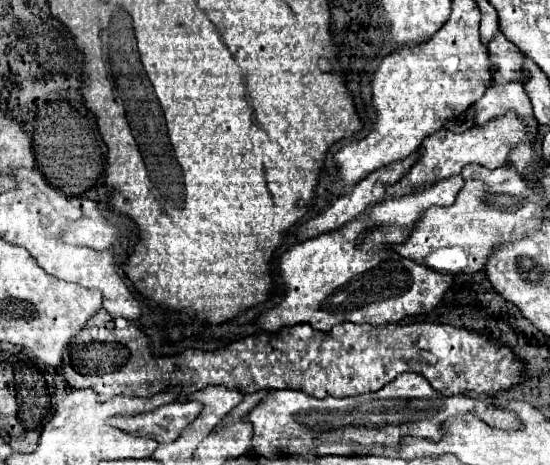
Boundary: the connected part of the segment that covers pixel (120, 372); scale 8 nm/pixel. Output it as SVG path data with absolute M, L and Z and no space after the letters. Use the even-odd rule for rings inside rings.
M104 309L94 313L88 323L80 329L78 335L70 339L70 347L64 351L62 357L62 375L68 387L72 389L94 389L98 395L114 397L114 395L126 395L126 397L142 397L150 399L156 393L182 387L180 395L176 401L186 403L188 397L206 385L222 385L230 389L238 389L240 393L256 393L262 389L298 389L304 391L312 397L346 397L346 395L360 395L360 393L370 393L378 391L390 381L398 377L398 373L404 371L414 371L420 373L430 381L430 385L446 395L456 395L456 393L466 393L474 391L478 395L496 395L498 391L508 391L516 387L518 383L524 381L524 363L512 353L510 347L506 347L500 341L488 339L484 335L478 335L468 329L452 327L452 325L440 325L440 323L414 323L414 325L354 325L354 323L340 323L332 327L332 331L322 333L312 329L310 325L294 325L280 329L278 333L258 333L254 345L252 337L246 337L242 341L236 341L228 345L222 351L206 353L200 349L186 349L184 353L178 353L176 357L154 357L150 349L150 339L144 337L140 329L136 329L128 319L114 319L110 317ZM428 351L440 359L436 367L430 367L424 359L422 353ZM454 367L464 367L466 373L458 375Z

